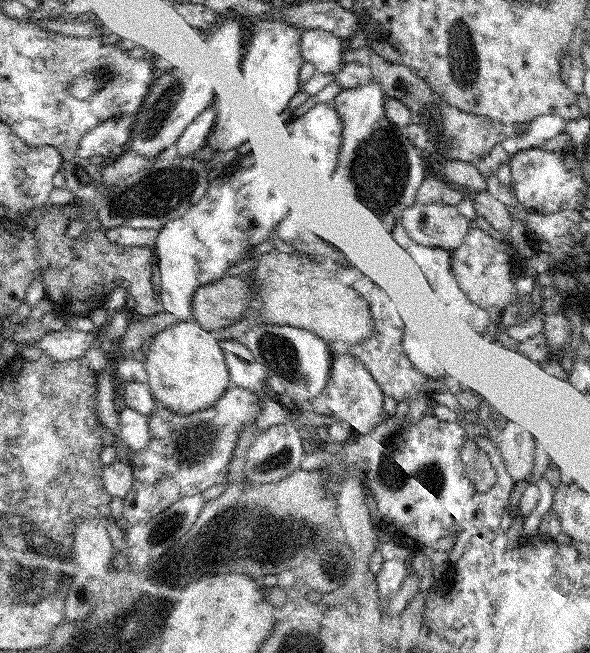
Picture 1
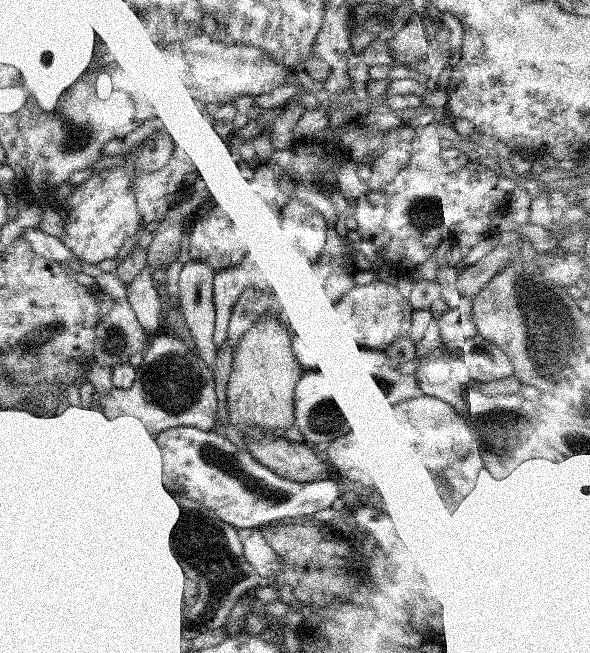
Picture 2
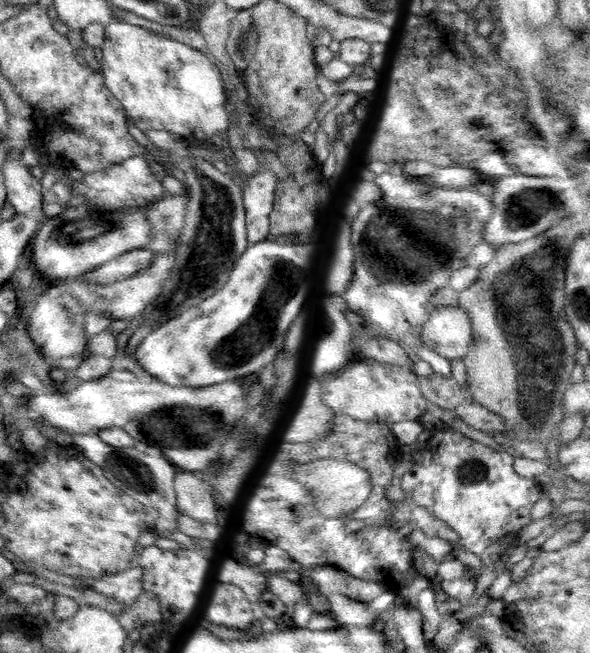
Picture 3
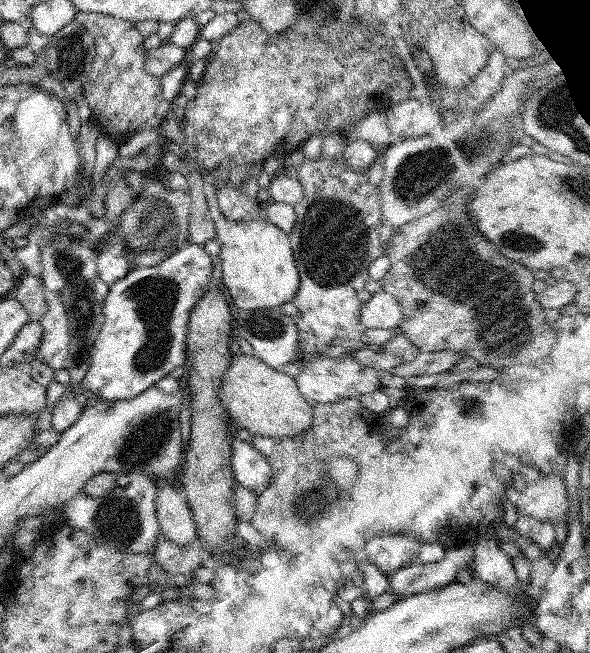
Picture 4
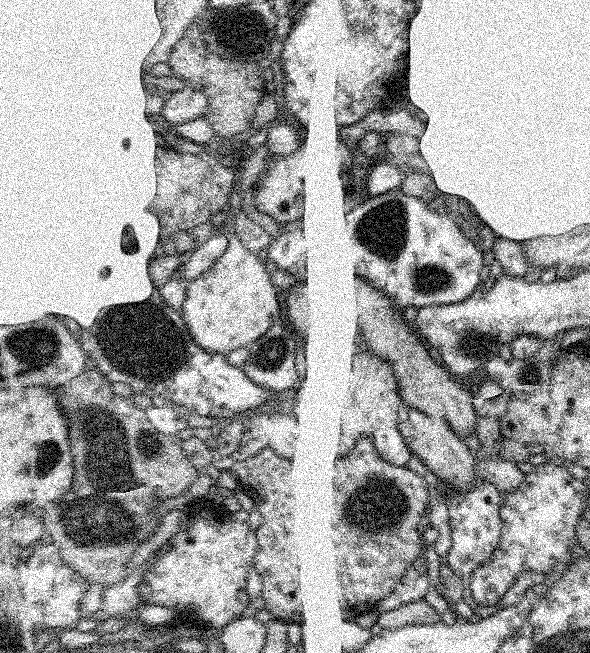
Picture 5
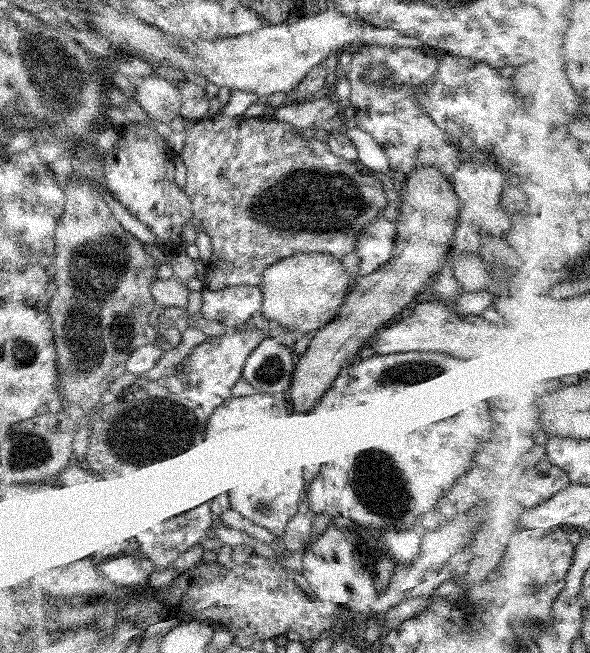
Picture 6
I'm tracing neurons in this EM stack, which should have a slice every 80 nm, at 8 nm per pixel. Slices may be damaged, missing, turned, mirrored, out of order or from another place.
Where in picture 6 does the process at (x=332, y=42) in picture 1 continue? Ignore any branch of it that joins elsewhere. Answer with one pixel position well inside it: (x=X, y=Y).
(x=587, y=462)

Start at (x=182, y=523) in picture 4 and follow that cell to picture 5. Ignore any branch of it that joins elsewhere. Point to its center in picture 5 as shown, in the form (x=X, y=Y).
(x=462, y=416)

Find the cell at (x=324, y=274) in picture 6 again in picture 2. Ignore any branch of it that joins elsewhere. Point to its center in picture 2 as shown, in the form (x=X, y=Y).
(x=258, y=392)

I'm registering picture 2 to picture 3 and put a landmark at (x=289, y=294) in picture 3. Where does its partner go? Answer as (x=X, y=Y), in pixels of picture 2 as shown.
(x=268, y=483)

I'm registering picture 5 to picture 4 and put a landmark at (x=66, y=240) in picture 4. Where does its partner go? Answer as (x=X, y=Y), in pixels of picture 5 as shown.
(x=382, y=131)

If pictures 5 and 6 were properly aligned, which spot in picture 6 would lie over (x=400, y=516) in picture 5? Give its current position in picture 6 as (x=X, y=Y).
(x=334, y=182)

